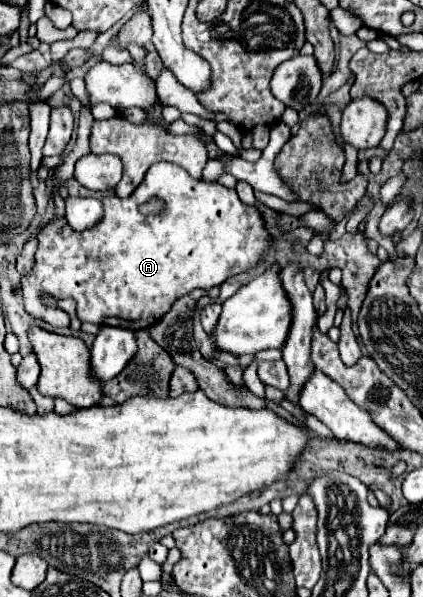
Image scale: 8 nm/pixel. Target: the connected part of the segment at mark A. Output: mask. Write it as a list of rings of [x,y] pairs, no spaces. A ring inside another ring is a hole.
[[[171,162],[153,164],[141,186],[129,198],[121,200],[117,196],[107,196],[101,204],[103,218],[89,230],[73,230],[67,218],[53,218],[39,230],[33,270],[21,278],[25,312],[33,318],[45,320],[51,326],[69,326],[69,316],[57,306],[45,306],[41,296],[47,294],[55,300],[71,296],[77,300],[77,318],[81,322],[119,326],[139,332],[159,322],[183,294],[189,294],[195,288],[211,290],[213,286],[221,286],[227,278],[253,268],[271,246],[267,228],[255,206],[243,204],[235,190],[225,188],[219,182],[195,180],[185,174],[181,166]],[[151,198],[161,200],[165,208],[161,212],[143,214],[139,206]]]

